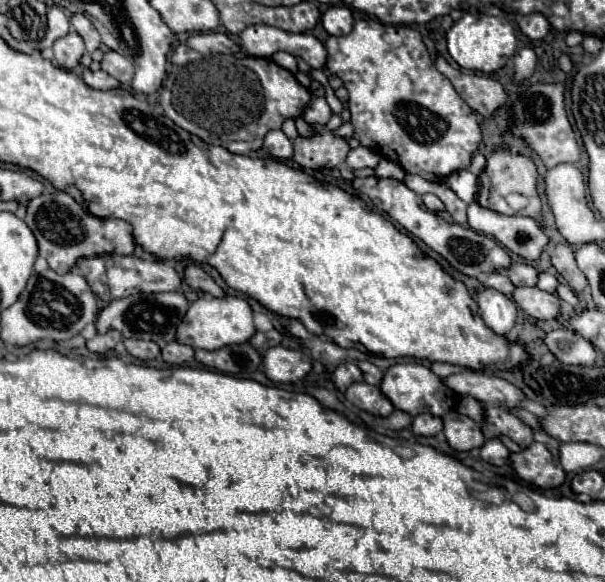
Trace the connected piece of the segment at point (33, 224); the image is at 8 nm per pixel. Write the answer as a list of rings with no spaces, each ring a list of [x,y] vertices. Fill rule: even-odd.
[[[46,192],[28,204],[28,214],[24,218],[28,228],[34,232],[40,248],[40,256],[48,262],[48,266],[58,272],[70,272],[80,258],[104,256],[104,254],[134,254],[136,242],[132,236],[132,226],[118,218],[98,218],[86,212],[82,204],[78,204],[66,192]],[[106,228],[106,232],[104,232]]]

